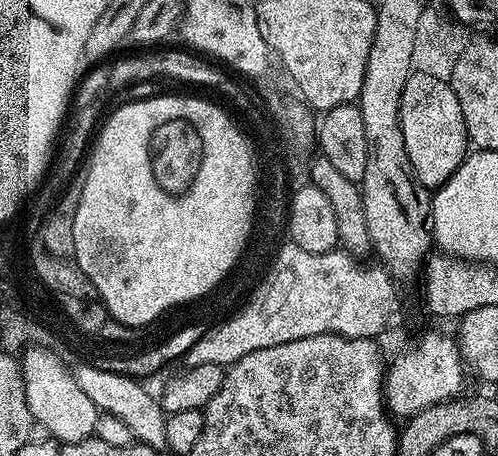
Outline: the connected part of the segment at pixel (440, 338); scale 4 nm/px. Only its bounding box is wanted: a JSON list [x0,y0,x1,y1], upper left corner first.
[385,330,467,415]

